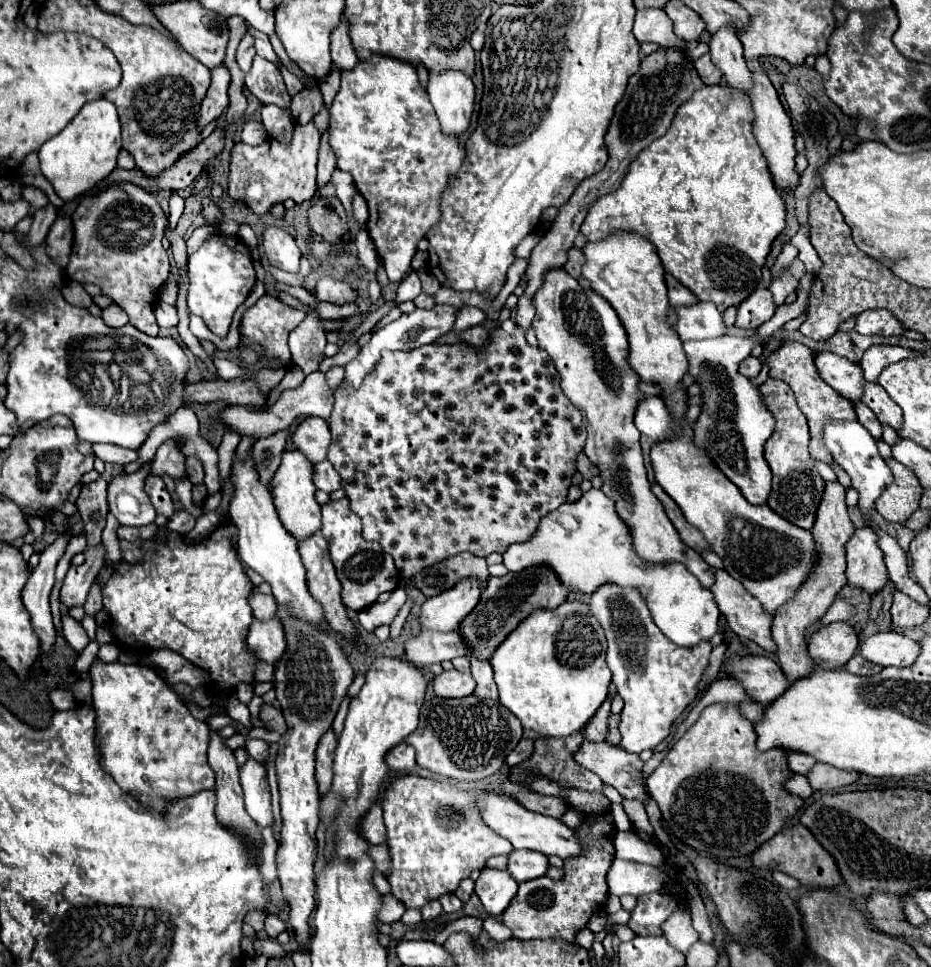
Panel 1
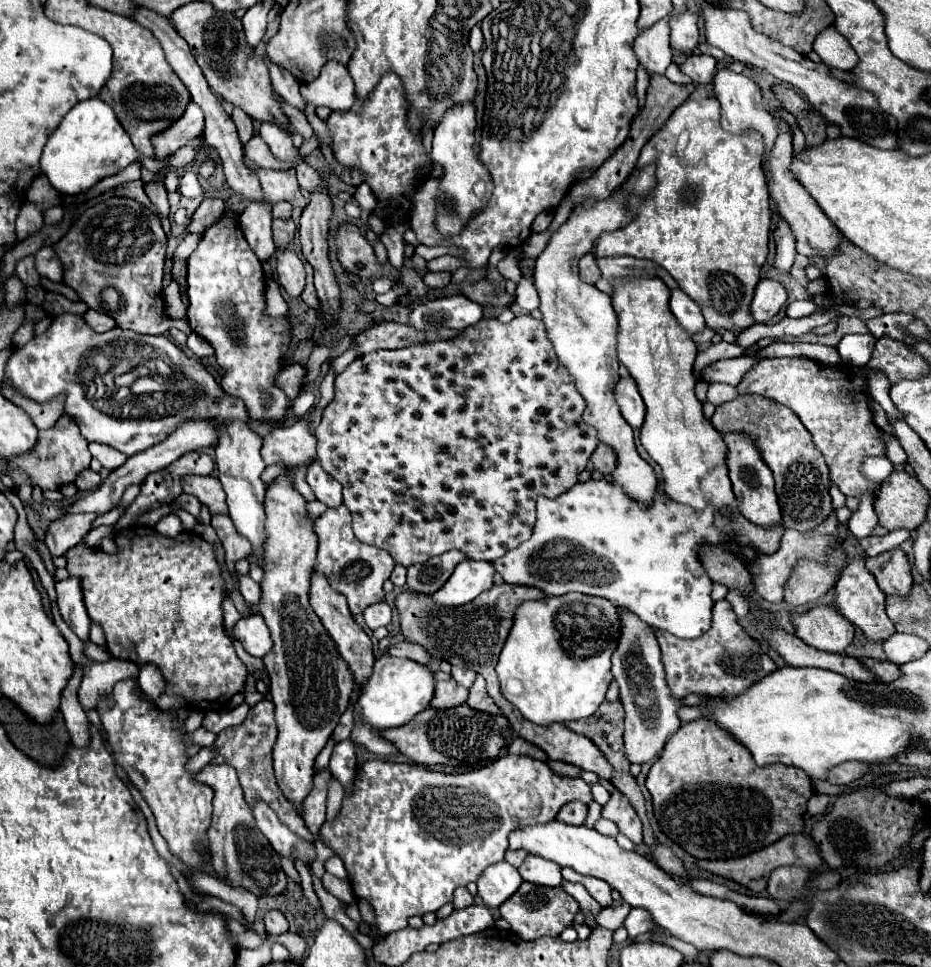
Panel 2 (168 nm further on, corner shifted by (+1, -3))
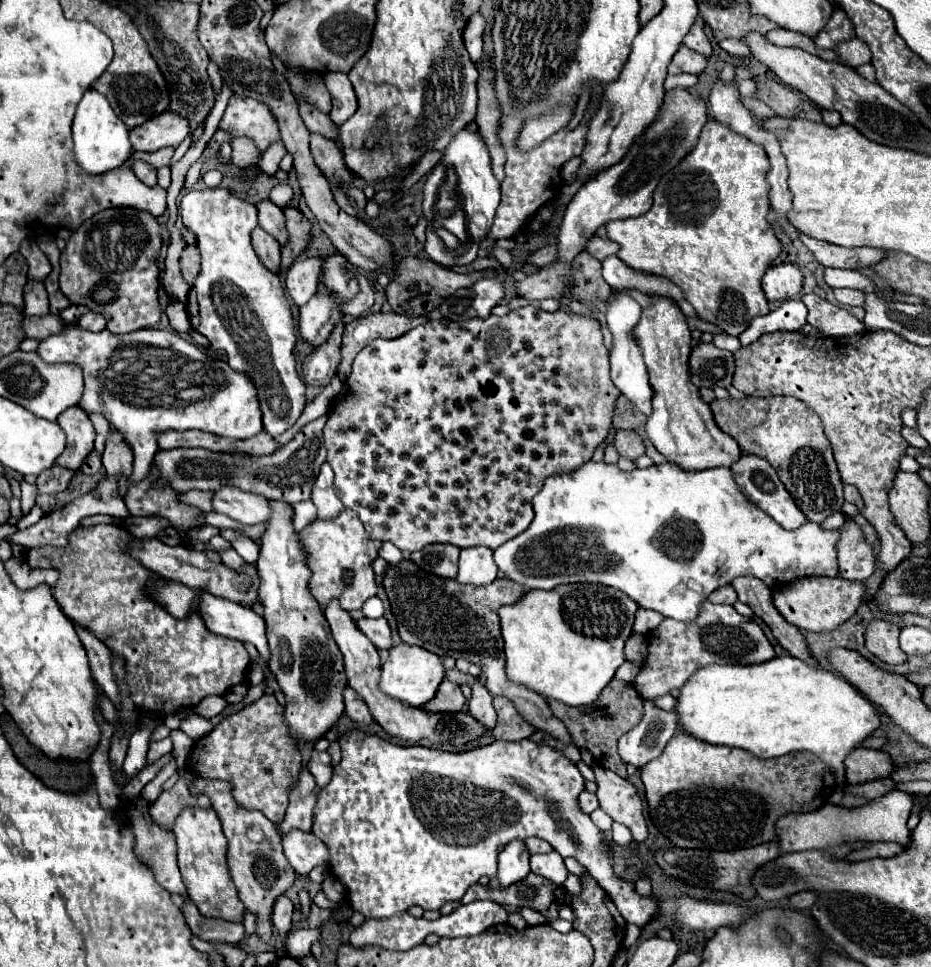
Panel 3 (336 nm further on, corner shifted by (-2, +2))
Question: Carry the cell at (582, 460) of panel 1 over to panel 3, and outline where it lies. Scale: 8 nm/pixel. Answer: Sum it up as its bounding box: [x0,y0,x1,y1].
[613,430,645,460]

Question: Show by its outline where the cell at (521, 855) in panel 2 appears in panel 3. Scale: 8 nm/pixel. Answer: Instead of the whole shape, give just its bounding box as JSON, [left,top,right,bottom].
[525,838,551,854]

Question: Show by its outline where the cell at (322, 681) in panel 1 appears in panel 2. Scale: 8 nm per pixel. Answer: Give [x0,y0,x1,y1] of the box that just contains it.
[258,481,354,809]

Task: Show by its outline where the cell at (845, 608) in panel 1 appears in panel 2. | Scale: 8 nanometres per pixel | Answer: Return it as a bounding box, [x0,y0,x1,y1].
[836,559,896,641]

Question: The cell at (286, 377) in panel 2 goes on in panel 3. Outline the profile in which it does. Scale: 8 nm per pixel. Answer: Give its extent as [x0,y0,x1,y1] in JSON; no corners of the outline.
[301,318,345,386]

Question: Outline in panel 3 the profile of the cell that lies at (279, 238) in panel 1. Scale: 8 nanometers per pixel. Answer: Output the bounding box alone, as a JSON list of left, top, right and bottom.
[287,260,321,306]

